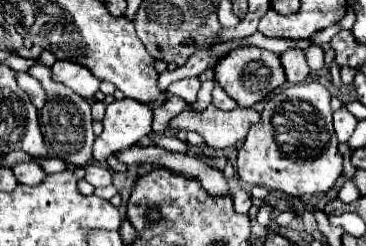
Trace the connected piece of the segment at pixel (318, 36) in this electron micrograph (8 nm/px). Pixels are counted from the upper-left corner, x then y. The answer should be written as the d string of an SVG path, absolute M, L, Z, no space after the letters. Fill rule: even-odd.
M334 24L324 30L315 32L311 36L313 45L321 46L324 43L328 43L332 39L332 37L336 35L340 30L341 30L341 27L339 26L339 24Z

